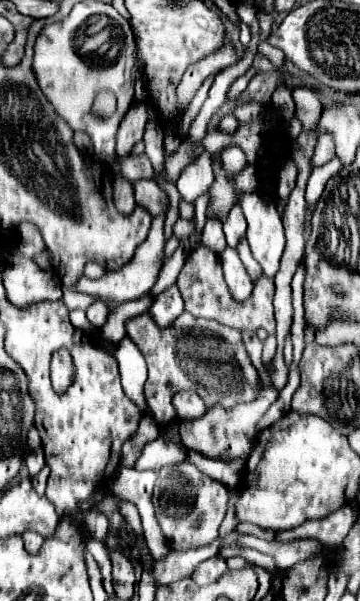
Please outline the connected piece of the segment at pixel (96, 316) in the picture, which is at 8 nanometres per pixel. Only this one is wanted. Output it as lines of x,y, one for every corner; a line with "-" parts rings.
98,301
98,305
92,305
90,311
86,311
86,317
88,317
88,321
90,321
96,329
100,329
100,327
106,323
108,313
110,313
108,307
102,305
102,301

